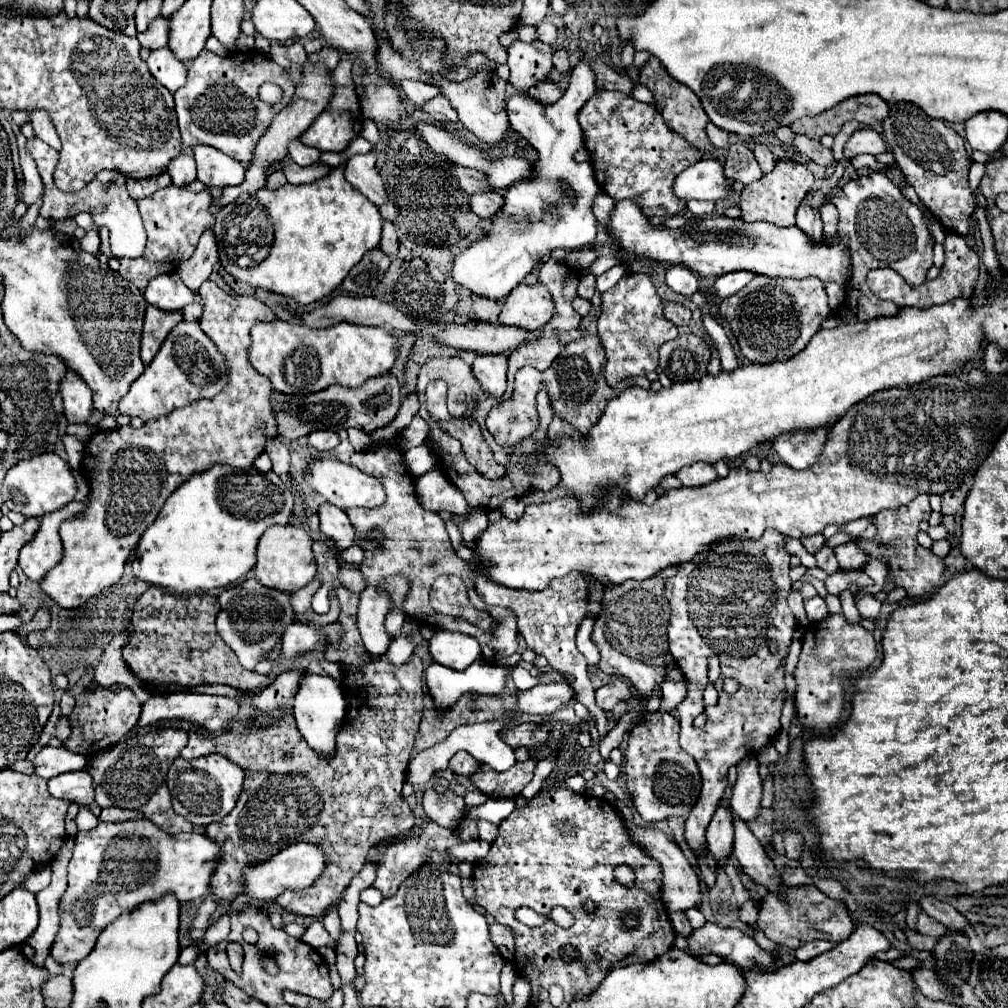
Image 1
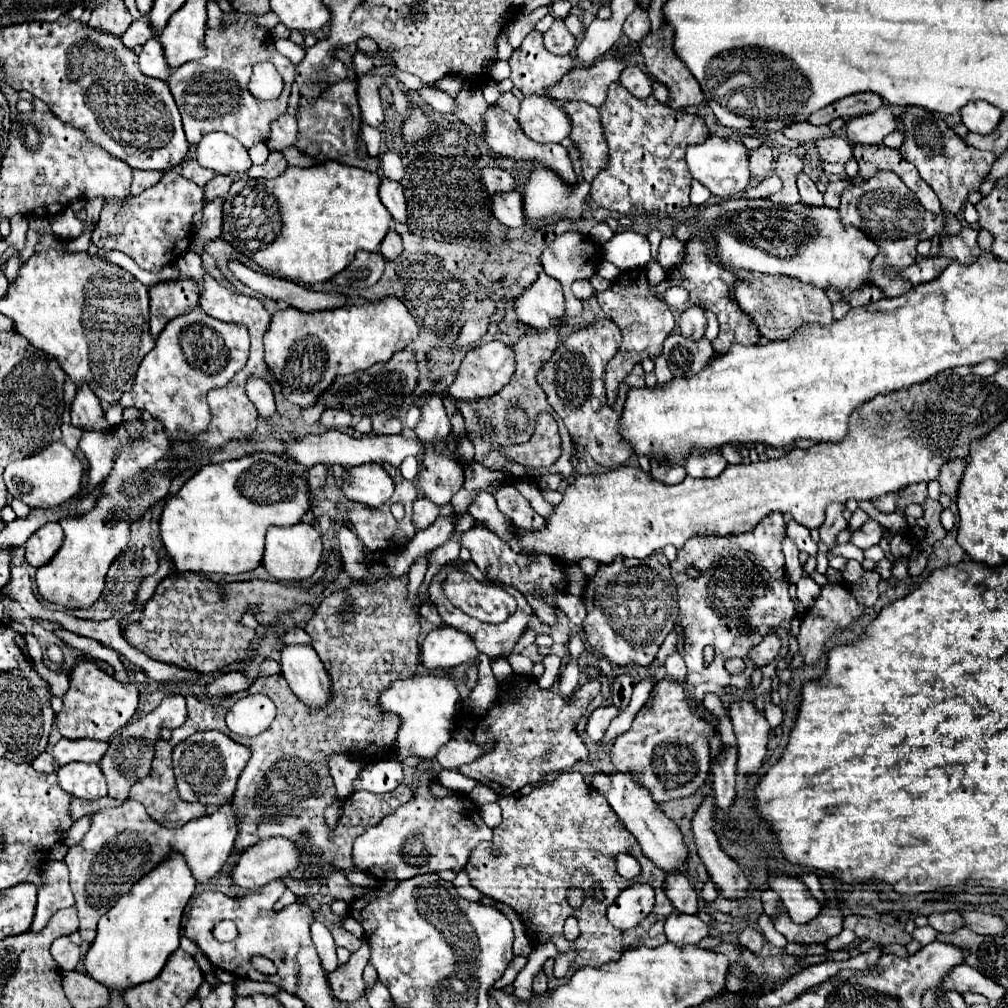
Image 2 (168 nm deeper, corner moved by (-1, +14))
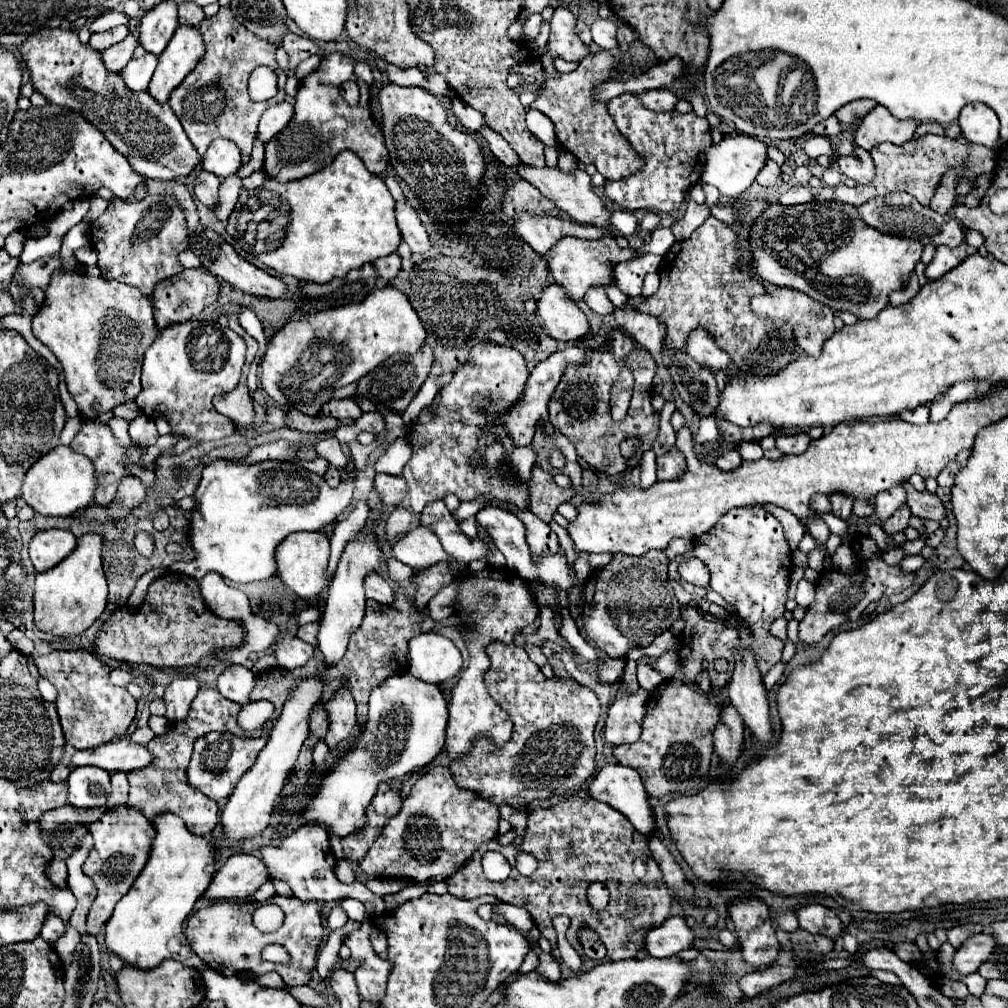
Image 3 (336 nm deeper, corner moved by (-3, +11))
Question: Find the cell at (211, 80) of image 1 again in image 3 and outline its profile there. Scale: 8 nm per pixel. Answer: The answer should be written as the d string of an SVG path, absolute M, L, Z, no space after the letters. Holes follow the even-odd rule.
M223 6L213 18L205 18L199 24L199 32L205 40L205 56L199 60L195 70L191 70L185 80L171 92L169 104L175 116L181 120L191 144L199 152L205 154L207 146L215 138L229 138L239 148L243 158L251 156L253 140L257 136L257 124L261 114L273 106L281 104L285 98L285 80L287 74L279 68L275 60L275 46L269 40L263 40L243 28L231 12L231 8ZM255 66L271 66L279 76L279 94L267 102L253 102L247 94L247 78Z

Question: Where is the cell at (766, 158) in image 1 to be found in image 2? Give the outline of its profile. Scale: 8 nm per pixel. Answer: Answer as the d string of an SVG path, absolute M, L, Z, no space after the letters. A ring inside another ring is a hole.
M767 145L749 153L749 167L755 179L765 179L773 171L773 151Z

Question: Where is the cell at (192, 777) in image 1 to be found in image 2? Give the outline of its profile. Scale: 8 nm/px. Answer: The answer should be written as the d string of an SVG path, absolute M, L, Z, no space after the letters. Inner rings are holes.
M219 731L193 733L173 751L173 767L175 767L179 797L185 801L199 801L207 807L221 807L227 799L233 797L237 779L245 769L249 757L251 757L249 747L235 743L231 737Z

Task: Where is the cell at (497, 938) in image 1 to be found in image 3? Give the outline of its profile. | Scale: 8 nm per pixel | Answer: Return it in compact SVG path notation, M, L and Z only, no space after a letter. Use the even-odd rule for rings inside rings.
M539 954L539 966L537 966L535 972L545 976L547 980L553 980L553 982L557 982L561 978L561 968L555 962L553 954Z

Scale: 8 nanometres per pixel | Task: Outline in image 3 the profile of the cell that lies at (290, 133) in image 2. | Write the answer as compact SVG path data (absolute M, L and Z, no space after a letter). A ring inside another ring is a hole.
M289 102L283 104L275 104L271 108L267 108L267 112L263 112L261 120L259 120L259 130L257 130L257 138L267 144L269 140L273 140L293 118L293 106Z

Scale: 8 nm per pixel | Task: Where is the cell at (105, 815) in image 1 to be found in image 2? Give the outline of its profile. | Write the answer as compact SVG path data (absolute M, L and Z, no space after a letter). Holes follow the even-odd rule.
M73 797L69 813L71 813L71 819L77 821L77 819L81 819L81 815L93 815L95 811L99 811L103 807L115 807L115 805L121 805L121 801L115 801L111 797L101 797L97 801L81 801L81 799Z

